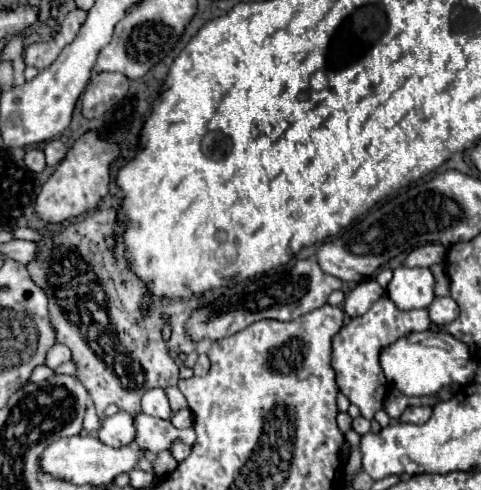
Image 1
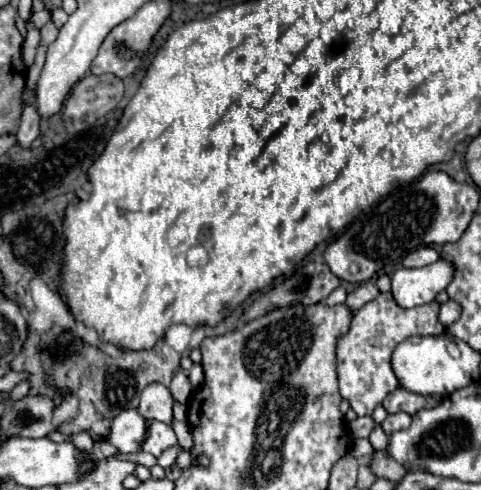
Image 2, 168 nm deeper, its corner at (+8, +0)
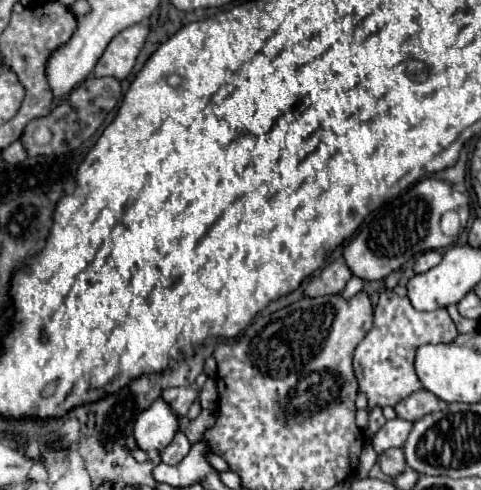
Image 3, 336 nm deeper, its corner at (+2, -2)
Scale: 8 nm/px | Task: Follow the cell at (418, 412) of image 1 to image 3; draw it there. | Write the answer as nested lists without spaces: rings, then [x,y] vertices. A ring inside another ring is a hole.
[[[402,418],[388,420],[371,440],[376,454],[382,454],[384,450],[388,450],[392,446],[402,446],[406,442],[410,430],[412,430],[412,422],[408,422],[408,420],[402,420]]]

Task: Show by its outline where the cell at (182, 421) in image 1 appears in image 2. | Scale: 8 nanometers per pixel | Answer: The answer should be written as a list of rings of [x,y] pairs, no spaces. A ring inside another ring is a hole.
[[[174,420],[172,428],[174,428],[176,436],[178,436],[178,442],[180,442],[180,446],[182,446],[184,450],[190,450],[190,448],[192,448],[192,434],[190,434],[190,428],[188,428],[188,424],[186,424],[186,422],[176,422],[176,420]]]

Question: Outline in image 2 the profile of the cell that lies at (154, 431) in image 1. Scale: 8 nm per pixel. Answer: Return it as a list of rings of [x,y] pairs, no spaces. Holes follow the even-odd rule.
[[[150,420],[148,422],[148,440],[142,444],[142,450],[154,454],[154,456],[160,456],[166,448],[174,446],[178,440],[176,440],[176,434],[172,430],[172,426],[164,424],[164,422],[156,422],[156,420]]]

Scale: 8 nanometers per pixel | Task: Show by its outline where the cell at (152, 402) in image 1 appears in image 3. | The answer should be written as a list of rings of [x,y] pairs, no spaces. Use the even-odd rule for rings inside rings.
[[[166,388],[166,390],[162,390],[160,398],[172,408],[172,412],[180,420],[184,420],[190,404],[198,398],[198,392],[194,392],[192,388]]]

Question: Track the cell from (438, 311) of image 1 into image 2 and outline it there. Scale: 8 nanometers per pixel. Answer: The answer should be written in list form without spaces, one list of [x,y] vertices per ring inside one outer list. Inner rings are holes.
[[[448,300],[446,304],[440,306],[440,322],[444,326],[450,326],[452,322],[456,322],[460,318],[460,312],[462,312],[460,304],[456,304],[454,300]]]

